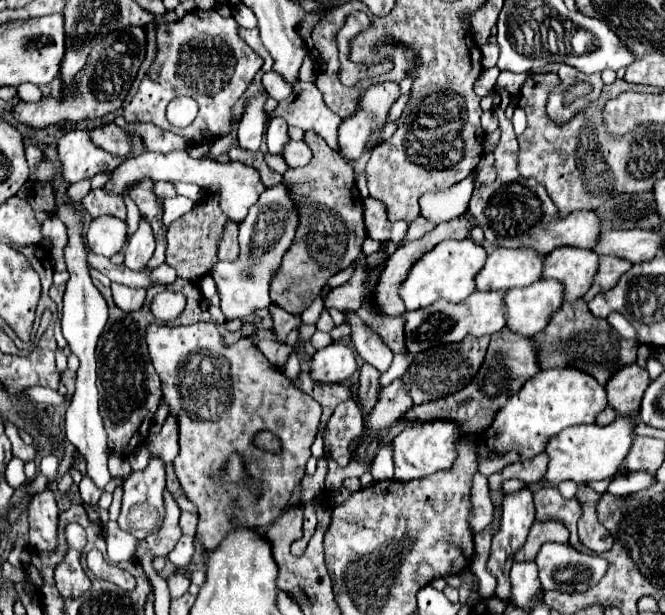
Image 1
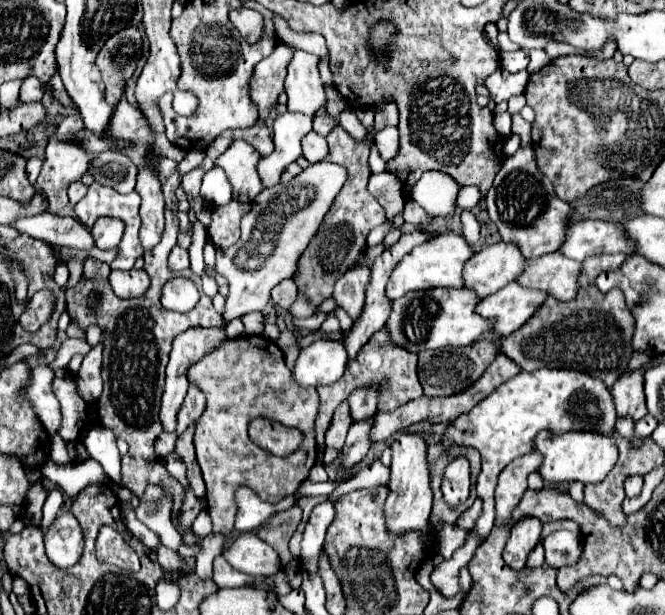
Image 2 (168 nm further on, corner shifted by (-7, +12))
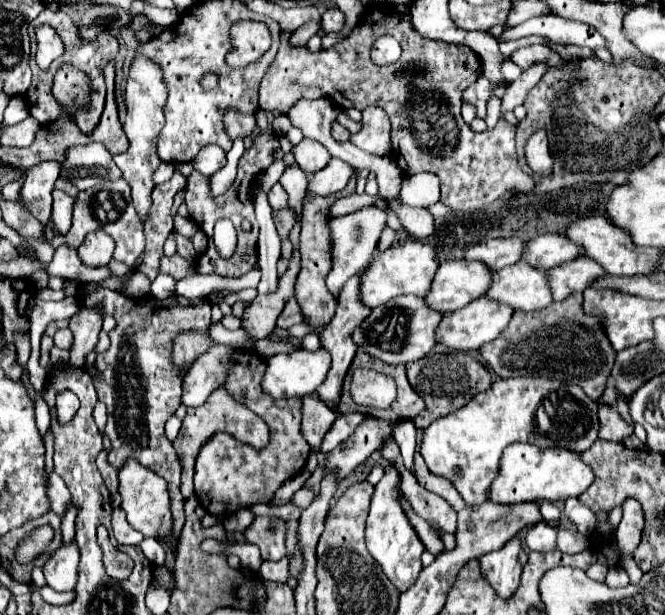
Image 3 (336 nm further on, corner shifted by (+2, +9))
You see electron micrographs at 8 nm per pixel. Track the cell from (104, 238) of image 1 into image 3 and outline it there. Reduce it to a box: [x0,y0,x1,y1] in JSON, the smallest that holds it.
[77,231,115,267]

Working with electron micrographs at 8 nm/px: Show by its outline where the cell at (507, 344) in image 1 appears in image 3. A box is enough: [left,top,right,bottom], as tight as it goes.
[327,417,393,479]

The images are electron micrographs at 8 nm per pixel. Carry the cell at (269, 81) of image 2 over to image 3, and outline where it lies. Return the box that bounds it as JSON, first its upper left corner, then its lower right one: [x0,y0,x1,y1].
[289,21,321,47]

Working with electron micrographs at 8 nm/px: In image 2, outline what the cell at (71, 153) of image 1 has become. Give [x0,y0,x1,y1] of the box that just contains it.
[36,114,90,214]

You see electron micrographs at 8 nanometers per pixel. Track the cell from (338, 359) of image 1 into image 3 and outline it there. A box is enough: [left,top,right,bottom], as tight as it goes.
[263,349,331,397]

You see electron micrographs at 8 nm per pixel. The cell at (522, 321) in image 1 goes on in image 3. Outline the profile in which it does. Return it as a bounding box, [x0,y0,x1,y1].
[437,295,513,351]

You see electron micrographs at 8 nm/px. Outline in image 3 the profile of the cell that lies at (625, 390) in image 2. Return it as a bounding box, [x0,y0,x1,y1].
[599,405,633,441]

